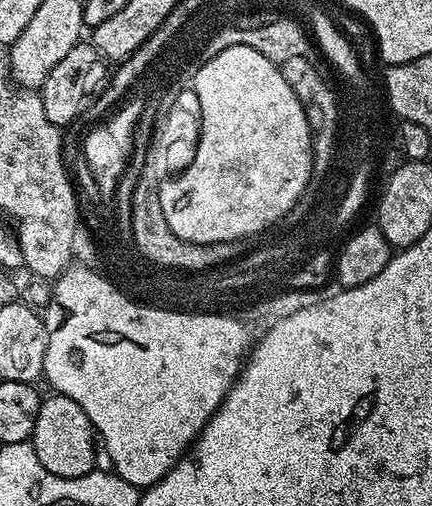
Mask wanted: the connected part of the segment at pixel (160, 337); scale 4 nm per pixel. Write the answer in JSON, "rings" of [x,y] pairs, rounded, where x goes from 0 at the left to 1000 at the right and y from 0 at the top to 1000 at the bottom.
{"rings":[[[185,522],[185,528],[160,530],[127,551],[130,597],[111,605],[106,619],[106,638],[111,652],[111,686],[106,688],[104,723],[100,745],[109,751],[118,767],[132,779],[148,779],[162,791],[176,792],[199,814],[199,822],[220,842],[220,856],[236,868],[241,881],[259,895],[257,919],[266,935],[292,947],[303,960],[317,964],[340,964],[356,958],[394,925],[403,925],[407,915],[435,895],[454,864],[468,854],[468,846],[495,822],[495,814],[514,798],[519,785],[532,775],[532,767],[553,747],[558,731],[565,729],[567,713],[579,698],[579,686],[588,676],[588,660],[574,654],[574,644],[565,636],[553,636],[546,628],[535,628],[528,621],[468,621],[470,617],[428,617],[421,611],[403,611],[389,621],[366,609],[352,617],[324,615],[324,605],[308,603],[289,587],[280,587],[269,571],[250,563],[234,547],[204,534],[201,524]]]}

